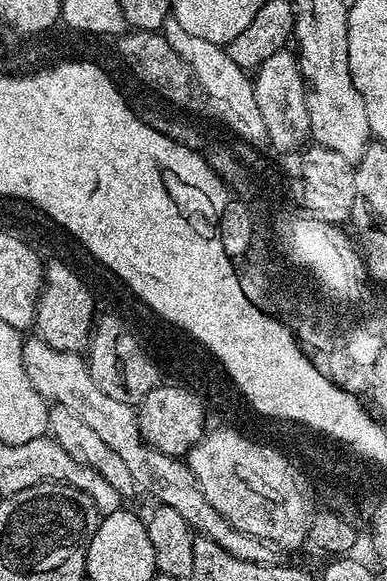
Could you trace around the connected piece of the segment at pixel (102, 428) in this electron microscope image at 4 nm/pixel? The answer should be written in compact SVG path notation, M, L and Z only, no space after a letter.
M32 335L32 338L24 341L24 370L30 383L45 401L74 411L101 436L102 443L106 443L110 451L118 451L122 463L130 467L132 484L137 490L145 489L153 497L153 502L174 507L174 511L178 511L178 515L182 515L182 519L186 519L186 523L199 536L214 539L214 543L218 543L222 551L243 561L257 561L263 565L273 560L273 546L243 533L225 517L218 515L214 507L210 507L187 460L166 455L145 442L140 433L137 410L129 402L110 399L110 395L106 395L106 391L102 391L98 383L94 383L88 370L88 362L83 361L79 353L63 353L41 341L39 336Z

